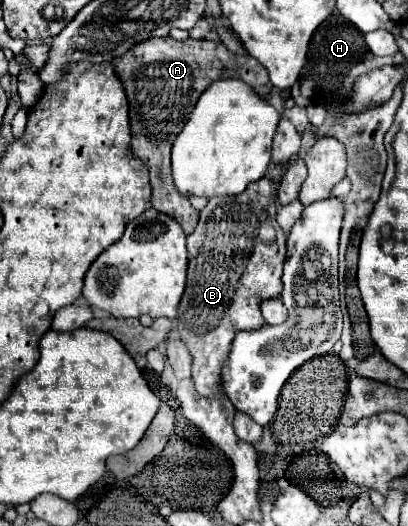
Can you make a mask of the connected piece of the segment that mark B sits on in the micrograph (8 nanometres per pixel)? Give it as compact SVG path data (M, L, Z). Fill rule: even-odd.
M270 166L266 172L266 178L250 184L244 190L244 194L208 200L208 204L200 212L196 230L188 236L190 264L188 264L186 292L178 308L178 334L180 334L180 340L192 352L192 358L194 358L192 378L194 378L196 390L202 396L218 394L222 390L222 366L228 358L234 334L238 330L256 330L258 326L264 326L266 322L260 312L262 300L280 298L282 294L280 276L282 276L282 266L286 260L286 246L284 246L286 234L276 222L276 210L278 210L276 190L280 186L284 172L286 172L286 166Z

